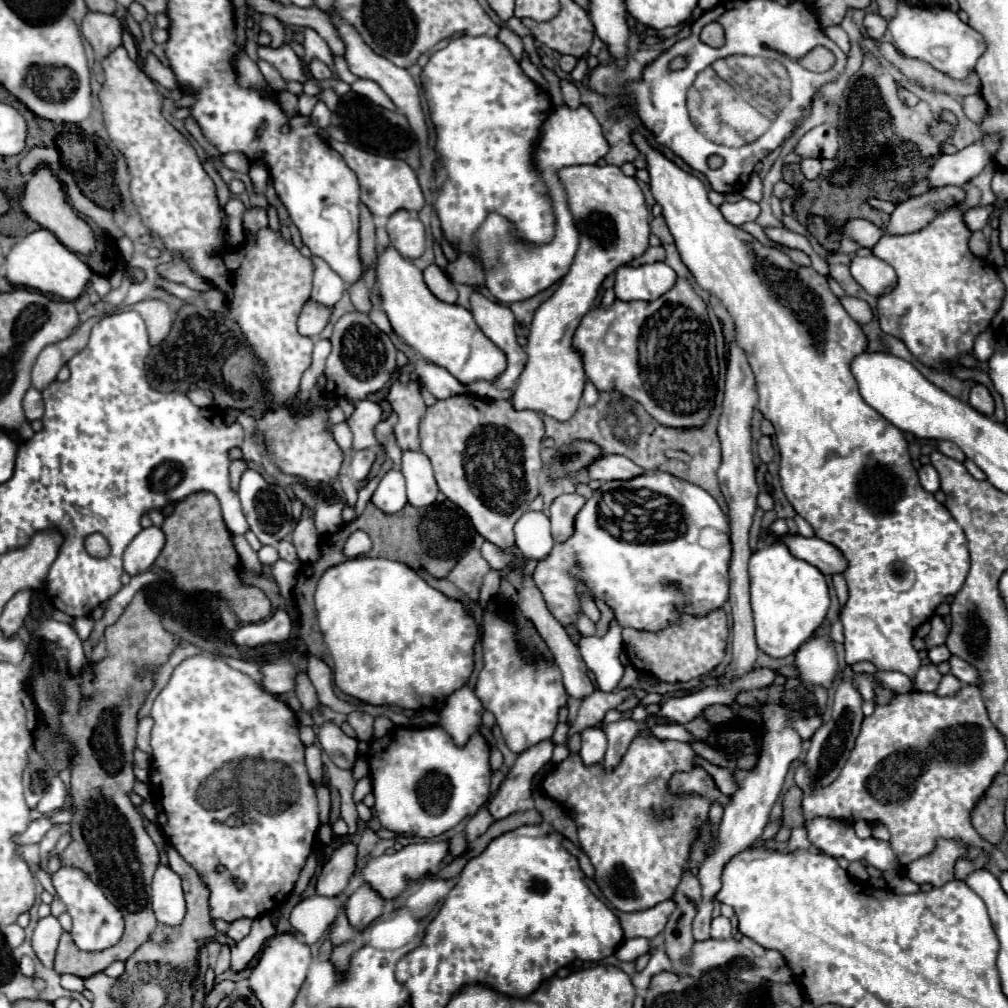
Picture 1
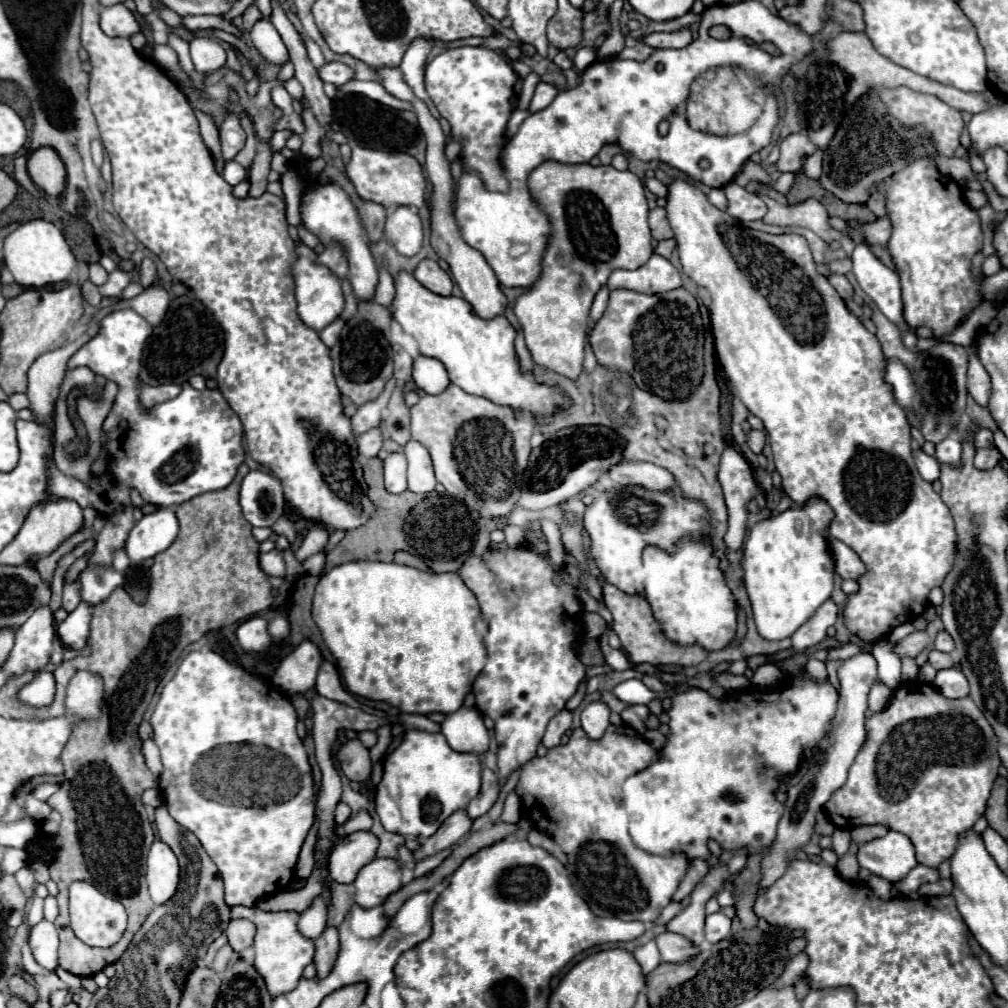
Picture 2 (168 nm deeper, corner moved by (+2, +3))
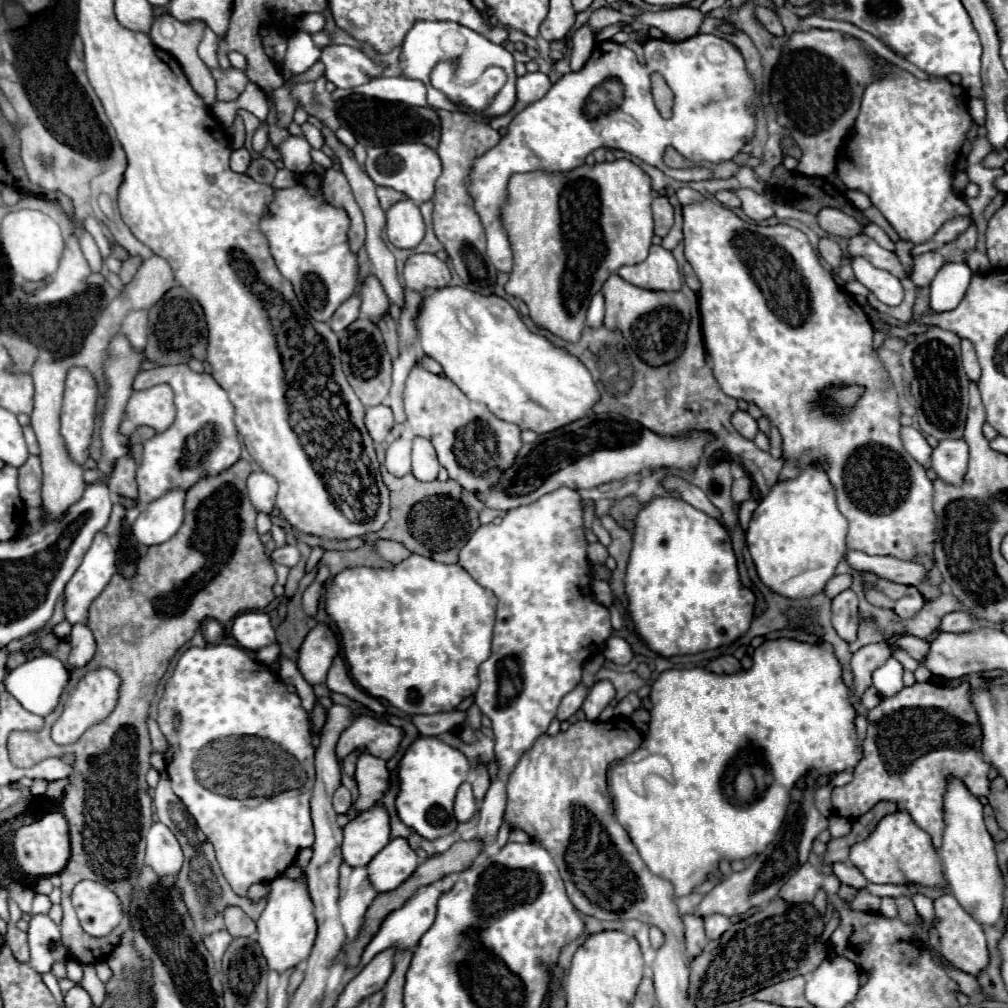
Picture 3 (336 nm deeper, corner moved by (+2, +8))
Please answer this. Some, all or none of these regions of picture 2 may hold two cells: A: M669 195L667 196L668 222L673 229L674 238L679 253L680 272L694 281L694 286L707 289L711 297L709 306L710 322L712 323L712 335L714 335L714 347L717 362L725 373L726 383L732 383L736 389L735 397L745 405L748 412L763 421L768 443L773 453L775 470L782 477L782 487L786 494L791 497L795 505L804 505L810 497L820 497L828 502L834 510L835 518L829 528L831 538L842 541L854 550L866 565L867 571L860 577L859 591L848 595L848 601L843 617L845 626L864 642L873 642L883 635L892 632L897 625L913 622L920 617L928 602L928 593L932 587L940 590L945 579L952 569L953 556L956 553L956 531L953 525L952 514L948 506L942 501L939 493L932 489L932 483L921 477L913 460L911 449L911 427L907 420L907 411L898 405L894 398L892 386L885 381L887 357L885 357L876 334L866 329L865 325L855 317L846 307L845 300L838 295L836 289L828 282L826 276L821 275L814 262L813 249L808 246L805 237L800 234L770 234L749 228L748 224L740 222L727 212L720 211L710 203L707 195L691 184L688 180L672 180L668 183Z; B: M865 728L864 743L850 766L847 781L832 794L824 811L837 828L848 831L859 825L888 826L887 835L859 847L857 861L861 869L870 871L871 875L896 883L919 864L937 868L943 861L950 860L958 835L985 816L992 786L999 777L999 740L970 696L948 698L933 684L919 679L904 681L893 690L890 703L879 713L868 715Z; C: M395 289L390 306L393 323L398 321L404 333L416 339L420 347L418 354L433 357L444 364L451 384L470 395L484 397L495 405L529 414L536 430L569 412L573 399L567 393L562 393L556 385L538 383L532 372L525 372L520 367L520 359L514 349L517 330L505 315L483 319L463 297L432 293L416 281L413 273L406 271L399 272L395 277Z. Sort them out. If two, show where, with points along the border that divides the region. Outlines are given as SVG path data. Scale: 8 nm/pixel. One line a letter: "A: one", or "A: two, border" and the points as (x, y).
A: one
B: two, border (890, 830), (902, 832), (909, 839), (913, 844), (915, 858), (919, 863)
C: one

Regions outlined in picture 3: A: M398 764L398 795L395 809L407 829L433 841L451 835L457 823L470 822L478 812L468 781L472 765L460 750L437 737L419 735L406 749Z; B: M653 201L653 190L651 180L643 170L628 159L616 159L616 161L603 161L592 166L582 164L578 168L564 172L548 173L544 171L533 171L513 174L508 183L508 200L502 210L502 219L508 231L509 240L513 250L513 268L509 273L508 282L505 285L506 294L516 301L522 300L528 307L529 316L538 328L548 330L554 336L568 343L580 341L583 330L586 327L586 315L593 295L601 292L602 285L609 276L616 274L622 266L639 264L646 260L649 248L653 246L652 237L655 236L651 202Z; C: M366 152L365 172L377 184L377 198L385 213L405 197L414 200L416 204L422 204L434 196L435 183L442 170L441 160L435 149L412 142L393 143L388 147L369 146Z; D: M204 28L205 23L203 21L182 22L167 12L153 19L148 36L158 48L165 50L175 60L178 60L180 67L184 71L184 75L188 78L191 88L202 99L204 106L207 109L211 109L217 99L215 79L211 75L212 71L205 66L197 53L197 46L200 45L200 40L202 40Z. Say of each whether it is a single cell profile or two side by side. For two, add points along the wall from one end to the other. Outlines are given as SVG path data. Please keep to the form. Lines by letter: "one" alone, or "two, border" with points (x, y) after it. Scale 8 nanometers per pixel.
A: two, border (467, 781), (464, 781), (457, 788), (454, 796), (452, 815), (457, 822)
B: one
C: two, border (377, 186), (396, 189), (404, 197)
D: one

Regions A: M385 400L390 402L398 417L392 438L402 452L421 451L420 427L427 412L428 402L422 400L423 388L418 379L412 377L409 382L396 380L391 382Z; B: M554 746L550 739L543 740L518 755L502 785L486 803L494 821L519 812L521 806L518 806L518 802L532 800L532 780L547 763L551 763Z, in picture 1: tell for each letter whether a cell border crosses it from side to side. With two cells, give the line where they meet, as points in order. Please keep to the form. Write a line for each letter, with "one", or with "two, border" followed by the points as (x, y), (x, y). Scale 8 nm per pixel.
A: one
B: one

